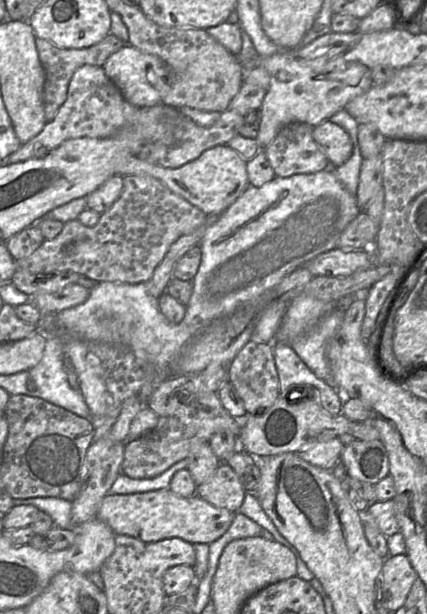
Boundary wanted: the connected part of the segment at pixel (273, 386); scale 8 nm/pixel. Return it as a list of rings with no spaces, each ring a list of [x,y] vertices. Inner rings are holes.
[[[250,340],[228,364],[228,375],[229,381],[243,401],[247,414],[256,415],[267,410],[279,396],[279,377],[272,344]]]

